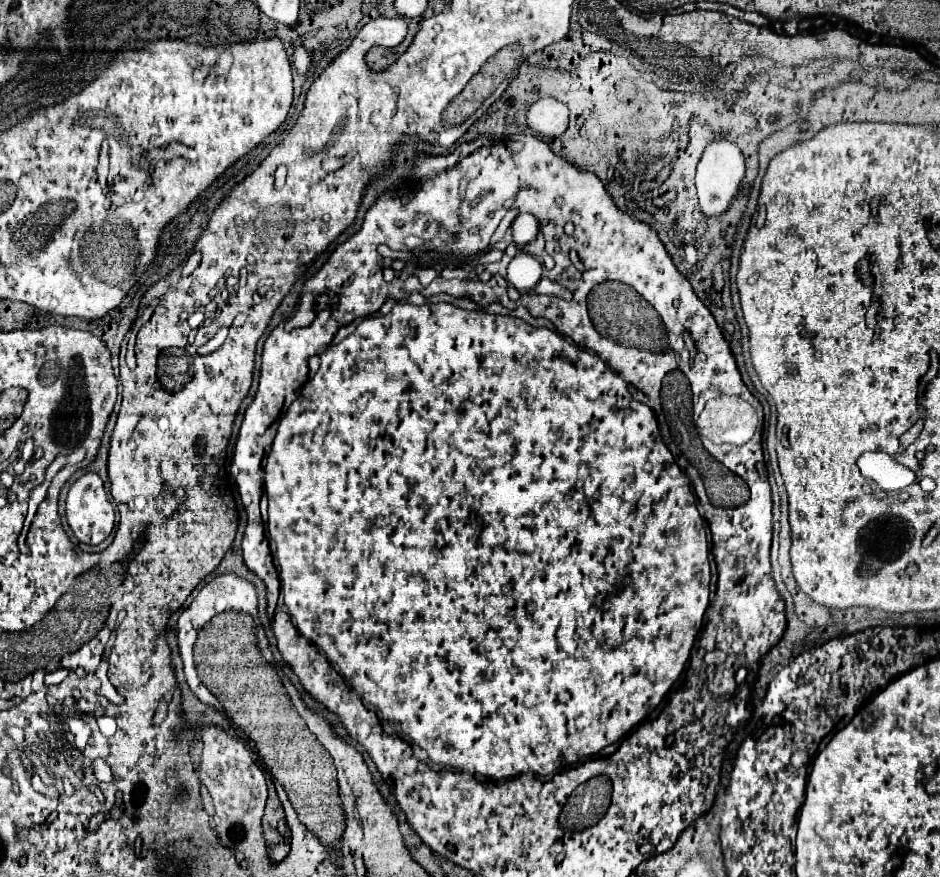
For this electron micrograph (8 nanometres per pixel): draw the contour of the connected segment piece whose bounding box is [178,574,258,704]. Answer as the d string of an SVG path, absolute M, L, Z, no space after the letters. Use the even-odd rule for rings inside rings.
M220 574L200 588L196 598L180 614L180 620L178 620L178 644L180 644L180 654L182 654L182 660L184 660L184 672L186 672L186 678L188 678L192 692L206 704L216 704L216 696L212 696L212 692L208 692L208 688L204 688L204 684L200 684L200 678L196 676L196 664L192 664L192 640L196 640L196 632L212 616L216 616L216 612L224 612L224 608L240 608L242 612L252 612L252 616L258 616L256 586L252 582L248 582L246 578L236 576L236 574Z

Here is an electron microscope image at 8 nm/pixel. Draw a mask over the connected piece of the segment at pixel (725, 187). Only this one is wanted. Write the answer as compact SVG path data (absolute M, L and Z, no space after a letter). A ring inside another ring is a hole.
M720 140L720 142L712 142L706 152L702 154L702 160L698 164L698 172L696 172L696 188L698 188L698 198L700 198L700 208L706 216L722 216L734 196L740 190L740 184L744 180L744 156L740 152L740 148L734 142L728 140Z

